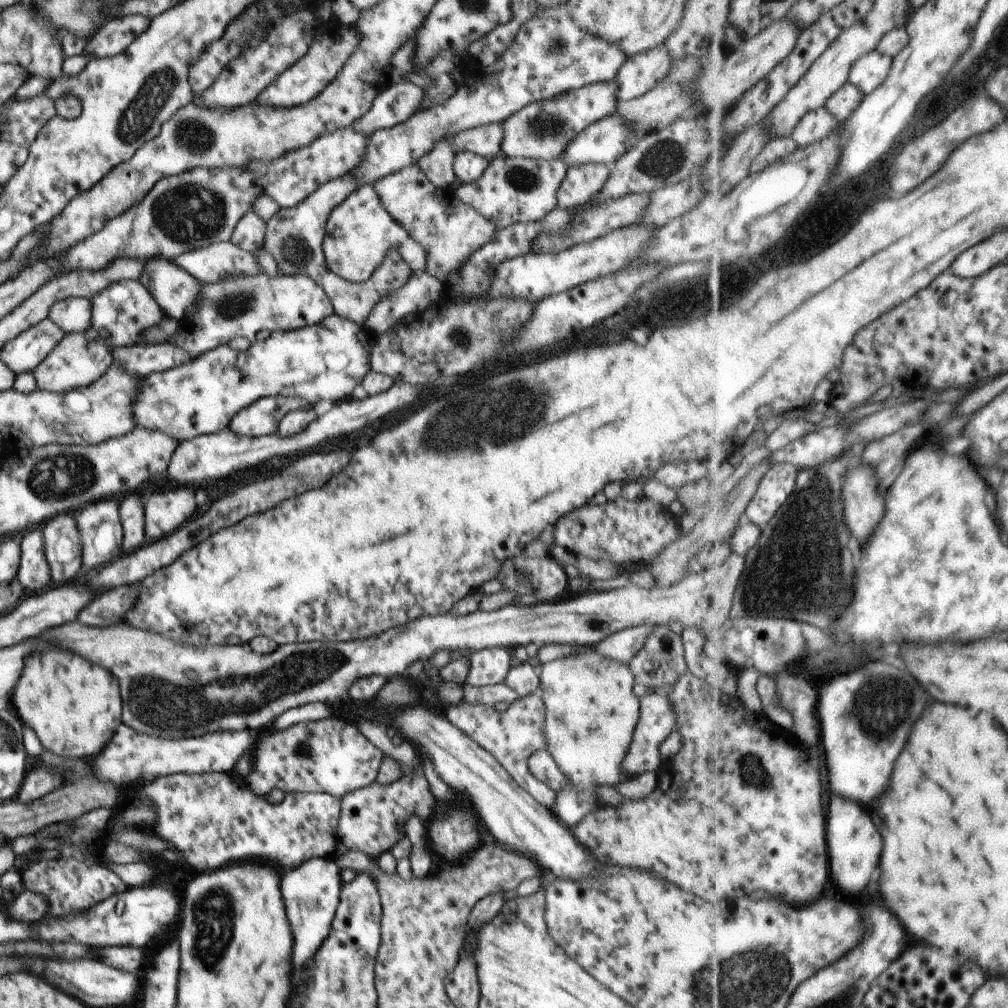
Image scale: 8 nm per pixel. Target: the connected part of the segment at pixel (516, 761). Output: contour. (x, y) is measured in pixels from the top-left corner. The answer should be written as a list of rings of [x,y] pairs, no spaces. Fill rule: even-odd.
[[[527,695],[511,703],[507,709],[497,711],[493,705],[469,704],[461,700],[455,705],[446,705],[442,710],[443,717],[464,735],[472,738],[486,750],[503,770],[541,806],[552,810],[555,804],[555,793],[542,782],[536,781],[527,770],[527,759],[532,752],[545,750],[544,706],[542,700],[534,695]]]

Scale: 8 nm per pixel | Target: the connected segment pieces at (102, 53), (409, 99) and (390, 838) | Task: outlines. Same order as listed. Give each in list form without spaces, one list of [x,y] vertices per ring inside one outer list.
[[[143,15],[113,17],[87,38],[84,52],[91,59],[108,57],[123,52],[148,26],[150,19]]]
[[[409,81],[382,88],[363,116],[354,120],[350,127],[369,136],[374,130],[394,127],[419,112],[424,100],[424,90]]]
[[[423,773],[401,775],[388,784],[371,781],[367,786],[348,792],[340,798],[336,836],[347,850],[366,854],[376,860],[382,852],[388,852],[404,837],[406,820],[411,816],[422,823],[433,808],[433,798]]]

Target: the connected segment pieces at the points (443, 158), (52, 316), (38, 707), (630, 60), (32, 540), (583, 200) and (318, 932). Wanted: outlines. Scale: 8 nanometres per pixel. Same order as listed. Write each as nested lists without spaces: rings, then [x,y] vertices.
[[[450,140],[439,141],[433,148],[423,155],[416,166],[431,181],[431,184],[438,189],[443,187],[455,187],[458,183],[452,169],[454,152],[450,147]]]
[[[67,297],[50,306],[48,318],[64,334],[85,332],[91,328],[90,302],[81,297]]]
[[[51,646],[25,656],[11,700],[15,712],[35,730],[43,748],[65,758],[87,760],[103,748],[119,726],[121,700],[117,680],[105,668]]]
[[[661,43],[651,50],[627,57],[616,72],[617,102],[625,102],[647,92],[667,74],[672,58]]]
[[[25,530],[18,537],[21,562],[17,570],[17,580],[27,590],[39,590],[49,582],[49,570],[43,558],[43,546],[41,546],[41,532]]]
[[[604,164],[571,165],[556,192],[556,207],[570,209],[585,205],[603,186],[611,168]]]
[[[319,857],[306,860],[292,868],[281,873],[281,896],[285,904],[285,916],[293,934],[293,982],[299,982],[299,972],[303,970],[303,964],[313,956],[322,940],[327,936],[330,924],[338,903],[338,896],[342,882],[340,881],[340,872],[333,858]]]

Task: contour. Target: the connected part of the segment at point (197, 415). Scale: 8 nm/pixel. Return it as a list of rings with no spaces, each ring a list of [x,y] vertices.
[[[333,314],[320,323],[302,329],[270,332],[267,338],[253,341],[243,352],[232,350],[226,344],[219,345],[187,359],[183,364],[142,377],[137,383],[135,400],[132,402],[135,426],[157,431],[181,443],[223,430],[237,411],[263,397],[297,397],[311,404],[318,400],[329,400],[333,404],[352,398],[353,388],[370,371],[368,358],[374,338],[375,334],[363,324],[358,325]]]

